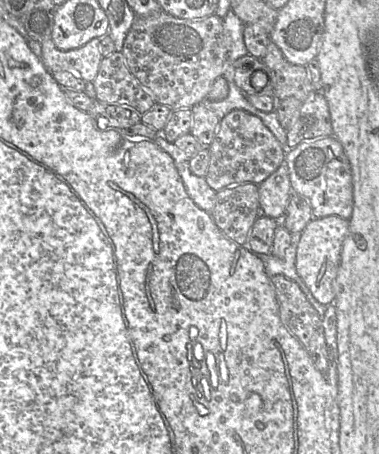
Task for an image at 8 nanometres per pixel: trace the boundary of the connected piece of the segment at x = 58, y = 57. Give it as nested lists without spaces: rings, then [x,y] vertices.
[[[93,38],[85,45],[72,50],[58,49],[52,39],[41,43],[41,61],[50,72],[70,71],[85,81],[93,82],[103,56],[99,38]]]

